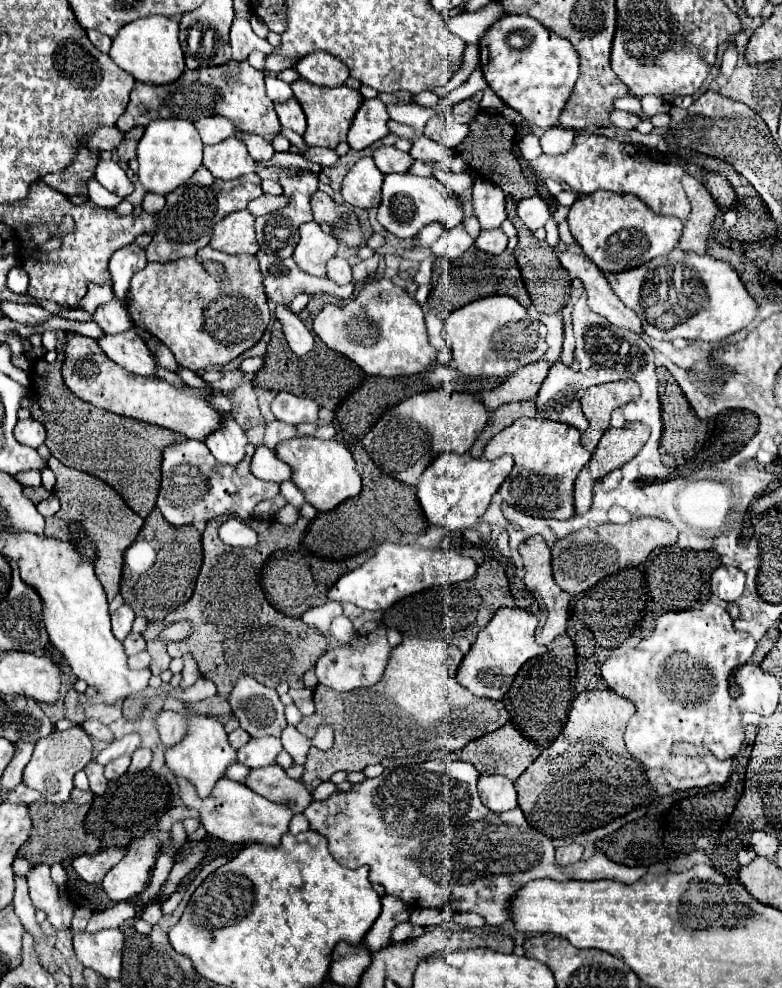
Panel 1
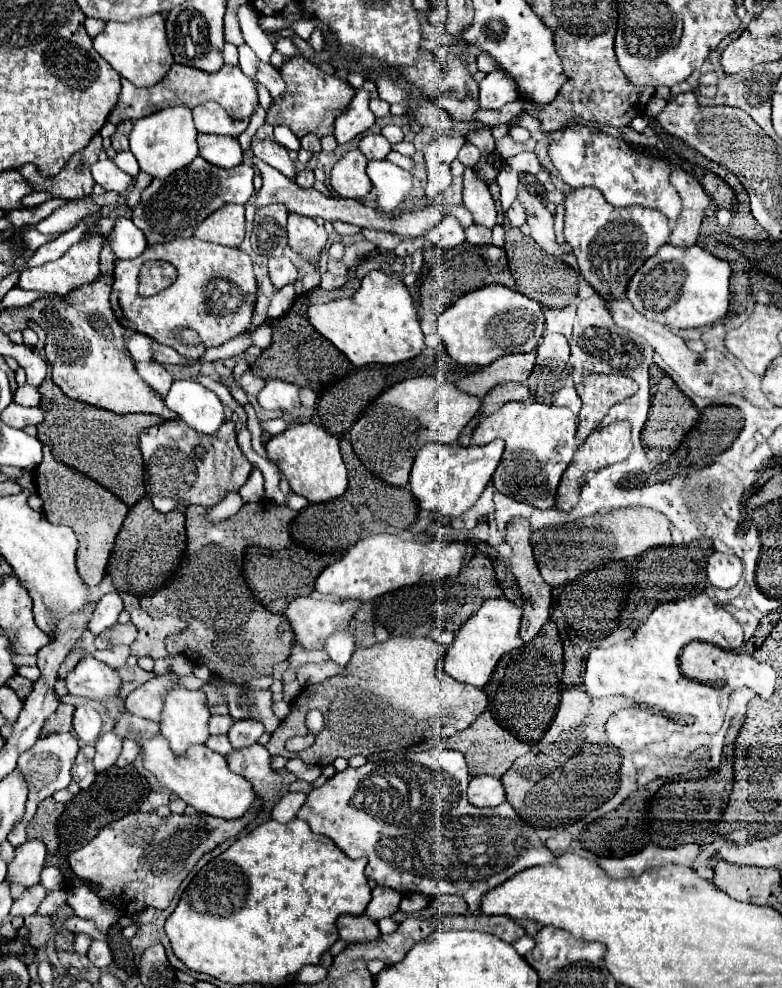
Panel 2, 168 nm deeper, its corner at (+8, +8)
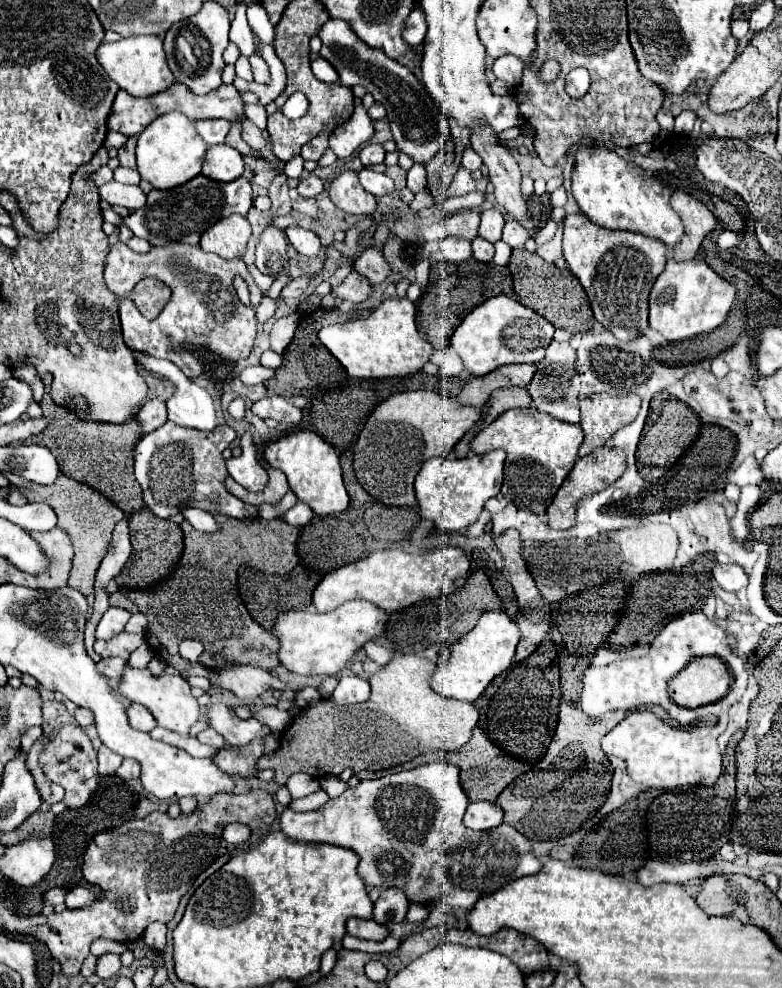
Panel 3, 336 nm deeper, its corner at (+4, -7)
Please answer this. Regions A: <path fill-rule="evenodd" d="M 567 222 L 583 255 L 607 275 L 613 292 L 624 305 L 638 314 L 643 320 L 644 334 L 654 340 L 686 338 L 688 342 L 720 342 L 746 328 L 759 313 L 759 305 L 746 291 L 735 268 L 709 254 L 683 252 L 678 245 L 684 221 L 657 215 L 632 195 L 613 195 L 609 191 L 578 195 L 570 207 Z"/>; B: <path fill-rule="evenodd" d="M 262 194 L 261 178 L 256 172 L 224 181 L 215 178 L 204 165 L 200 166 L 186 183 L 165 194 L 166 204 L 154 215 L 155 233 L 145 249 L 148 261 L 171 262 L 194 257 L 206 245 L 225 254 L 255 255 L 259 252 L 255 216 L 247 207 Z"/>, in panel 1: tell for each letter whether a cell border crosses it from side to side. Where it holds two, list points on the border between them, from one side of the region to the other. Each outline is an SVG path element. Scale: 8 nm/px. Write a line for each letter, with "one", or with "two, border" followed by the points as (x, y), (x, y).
A: two, border (677, 246), (665, 255), (656, 256), (638, 267), (607, 275)
B: two, border (246, 209), (232, 211), (222, 217), (213, 226), (207, 244)

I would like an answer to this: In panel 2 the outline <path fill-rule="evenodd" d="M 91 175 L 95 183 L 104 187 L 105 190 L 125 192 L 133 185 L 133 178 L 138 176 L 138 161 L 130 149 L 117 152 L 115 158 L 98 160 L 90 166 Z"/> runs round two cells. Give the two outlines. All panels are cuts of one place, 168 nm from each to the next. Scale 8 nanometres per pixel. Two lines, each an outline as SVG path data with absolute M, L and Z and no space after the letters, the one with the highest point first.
M130 149L124 152L117 152L113 161L120 170L123 170L126 174L129 174L129 176L132 176L133 178L136 178L138 173L141 172L139 170L138 161L134 154L130 152Z
M113 159L98 160L90 166L91 175L95 183L104 187L105 190L114 192L125 192L133 185L133 177L120 170Z

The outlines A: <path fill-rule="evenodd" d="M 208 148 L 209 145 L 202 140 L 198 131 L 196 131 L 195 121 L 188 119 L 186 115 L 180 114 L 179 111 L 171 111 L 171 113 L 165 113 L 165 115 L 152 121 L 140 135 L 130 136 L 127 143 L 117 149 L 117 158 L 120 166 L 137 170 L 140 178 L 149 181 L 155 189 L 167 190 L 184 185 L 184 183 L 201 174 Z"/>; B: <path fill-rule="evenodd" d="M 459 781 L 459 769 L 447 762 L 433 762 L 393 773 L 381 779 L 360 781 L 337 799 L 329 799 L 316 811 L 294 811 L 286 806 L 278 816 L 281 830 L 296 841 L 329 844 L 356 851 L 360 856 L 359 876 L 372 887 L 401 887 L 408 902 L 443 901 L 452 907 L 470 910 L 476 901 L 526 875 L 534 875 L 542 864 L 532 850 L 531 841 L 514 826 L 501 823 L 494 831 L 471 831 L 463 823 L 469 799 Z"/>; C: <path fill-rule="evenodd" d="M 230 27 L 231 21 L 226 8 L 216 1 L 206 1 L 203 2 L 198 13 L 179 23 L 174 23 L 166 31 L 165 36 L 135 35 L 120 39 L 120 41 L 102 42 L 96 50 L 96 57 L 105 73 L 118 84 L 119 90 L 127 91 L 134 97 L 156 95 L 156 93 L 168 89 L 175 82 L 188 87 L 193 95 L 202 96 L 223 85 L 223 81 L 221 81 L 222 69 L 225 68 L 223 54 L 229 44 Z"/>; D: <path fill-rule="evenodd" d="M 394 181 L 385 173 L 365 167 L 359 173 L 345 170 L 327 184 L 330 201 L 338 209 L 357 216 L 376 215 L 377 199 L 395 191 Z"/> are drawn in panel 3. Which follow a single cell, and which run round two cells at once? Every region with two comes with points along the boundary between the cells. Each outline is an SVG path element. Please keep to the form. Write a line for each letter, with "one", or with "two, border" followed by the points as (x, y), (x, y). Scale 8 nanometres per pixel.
A: two, border (137, 136), (134, 149), (137, 169)
B: one
C: two, border (162, 37), (167, 65), (175, 81)
D: two, border (358, 173), (357, 179), (359, 183), (377, 197)

